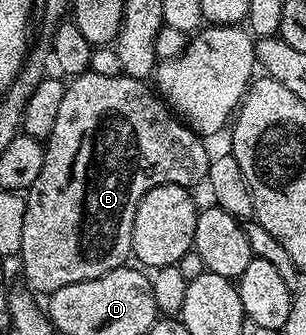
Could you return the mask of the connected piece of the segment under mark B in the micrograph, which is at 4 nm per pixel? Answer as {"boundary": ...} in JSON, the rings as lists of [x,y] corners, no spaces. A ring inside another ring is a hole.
{"boundary":[[[86,71],[83,75],[74,75],[68,80],[63,101],[59,105],[59,114],[55,117],[55,129],[51,129],[48,139],[44,140],[45,160],[43,169],[39,169],[39,177],[29,187],[24,196],[25,212],[23,213],[23,241],[19,252],[21,259],[21,271],[25,274],[25,279],[34,292],[52,293],[63,285],[71,285],[75,281],[91,281],[111,269],[122,266],[126,262],[125,258],[130,258],[133,250],[133,222],[135,221],[135,209],[139,201],[152,187],[158,187],[164,183],[174,183],[180,187],[192,188],[193,183],[197,183],[206,178],[209,173],[209,161],[211,151],[205,148],[206,140],[186,126],[165,105],[161,96],[155,93],[154,88],[148,82],[133,79],[124,73],[115,76],[104,76],[103,73]]]}

